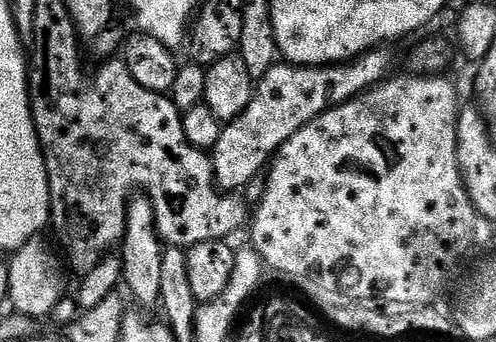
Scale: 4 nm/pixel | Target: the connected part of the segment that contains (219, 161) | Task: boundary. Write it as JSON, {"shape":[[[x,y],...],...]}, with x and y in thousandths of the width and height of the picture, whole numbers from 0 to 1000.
{"shape":[[[506,287],[492,327],[450,371],[423,442],[433,547],[454,561],[496,541],[597,386],[593,345],[560,339],[560,298],[514,298]]]}

